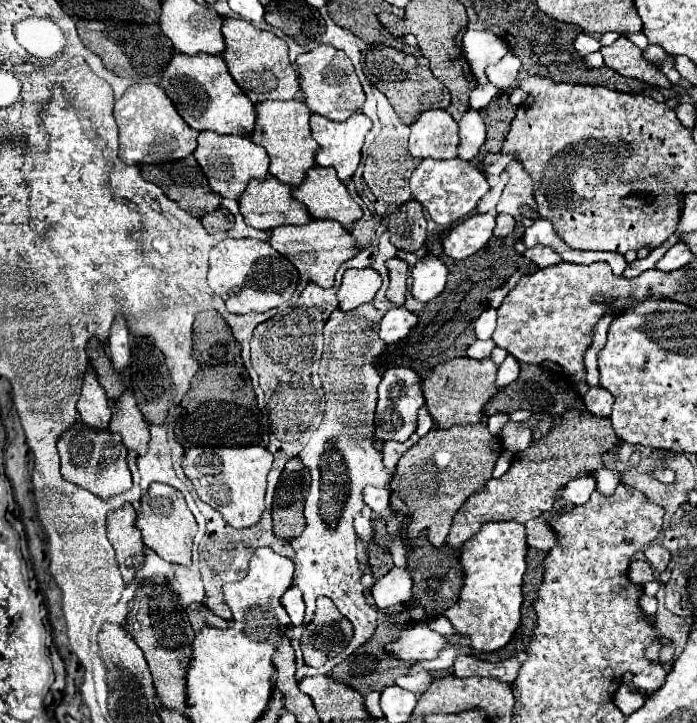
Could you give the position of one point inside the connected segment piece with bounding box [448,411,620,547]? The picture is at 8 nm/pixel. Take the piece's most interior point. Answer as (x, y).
(579, 442)

